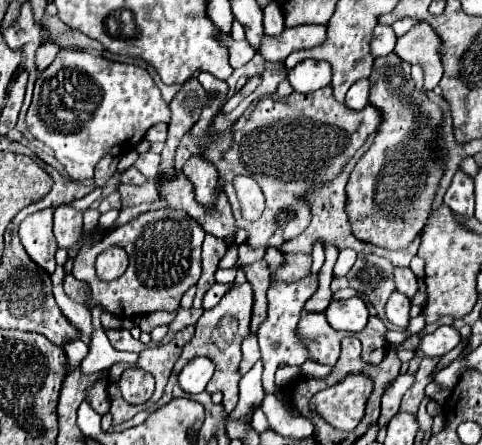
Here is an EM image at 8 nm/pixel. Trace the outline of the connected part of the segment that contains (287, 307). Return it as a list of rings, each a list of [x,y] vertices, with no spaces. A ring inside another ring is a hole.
[[[308,273],[300,281],[290,281],[290,283],[272,283],[268,289],[268,317],[258,329],[258,343],[262,349],[262,361],[264,361],[264,373],[262,373],[262,383],[266,393],[274,393],[276,383],[274,383],[274,373],[278,365],[296,365],[300,367],[306,359],[306,343],[302,337],[298,337],[298,321],[302,317],[302,307],[304,303],[314,295],[318,289],[318,273]]]

